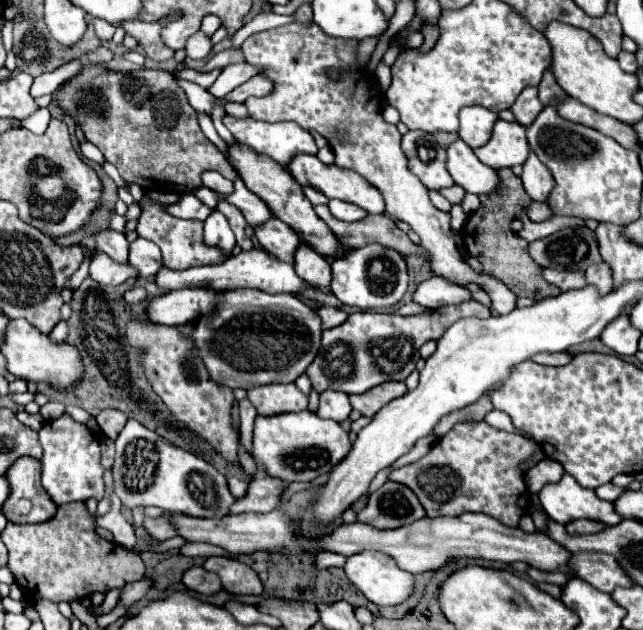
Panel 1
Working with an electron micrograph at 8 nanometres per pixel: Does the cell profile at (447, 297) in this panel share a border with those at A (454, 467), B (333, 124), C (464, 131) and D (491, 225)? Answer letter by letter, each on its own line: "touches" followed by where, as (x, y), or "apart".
A: apart
B: touches (449, 281)
C: apart
D: apart

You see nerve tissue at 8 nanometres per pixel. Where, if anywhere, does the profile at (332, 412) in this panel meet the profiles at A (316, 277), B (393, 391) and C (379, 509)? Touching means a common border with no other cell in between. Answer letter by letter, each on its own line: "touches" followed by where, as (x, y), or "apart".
A: apart
B: touches (349, 402)
C: apart

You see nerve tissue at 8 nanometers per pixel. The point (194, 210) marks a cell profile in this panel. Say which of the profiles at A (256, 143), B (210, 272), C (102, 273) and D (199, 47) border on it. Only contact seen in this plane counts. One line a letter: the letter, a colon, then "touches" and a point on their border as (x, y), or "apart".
A: apart
B: apart
C: apart
D: apart

